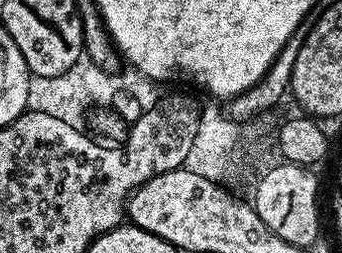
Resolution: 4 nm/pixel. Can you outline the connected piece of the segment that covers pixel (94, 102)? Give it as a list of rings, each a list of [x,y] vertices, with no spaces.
[[[83,53],[63,75],[30,78],[26,108],[32,113],[54,116],[72,125],[80,126],[88,112],[97,106],[110,106],[115,93],[128,89],[122,74],[103,71],[87,54]]]

